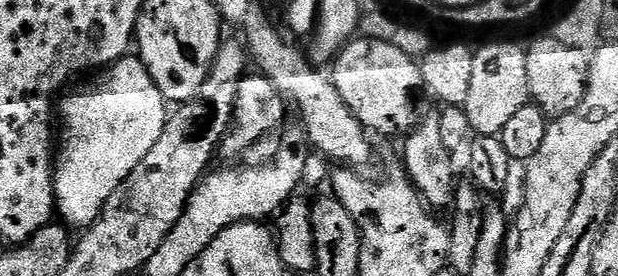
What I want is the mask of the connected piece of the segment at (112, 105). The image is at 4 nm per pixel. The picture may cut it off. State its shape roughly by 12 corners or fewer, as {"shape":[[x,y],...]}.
{"shape":[[125,56],[63,95],[56,210],[91,227],[170,110]]}

